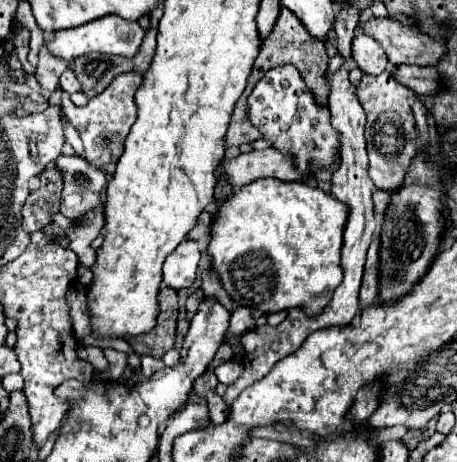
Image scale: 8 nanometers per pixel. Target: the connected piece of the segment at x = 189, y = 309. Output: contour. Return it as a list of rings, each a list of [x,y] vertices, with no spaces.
[[[196,289],[190,297],[188,297],[188,301],[186,301],[186,317],[188,317],[188,321],[192,321],[192,317],[196,315],[196,311],[198,311],[198,307],[200,307],[200,303],[204,303],[204,291],[202,289]]]

